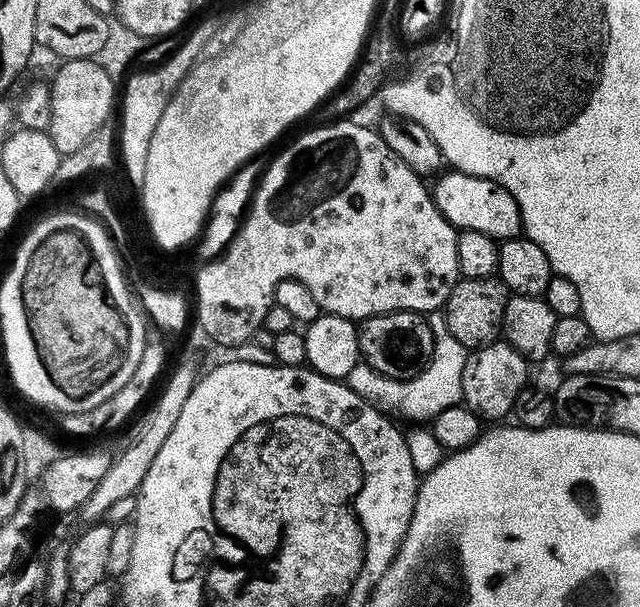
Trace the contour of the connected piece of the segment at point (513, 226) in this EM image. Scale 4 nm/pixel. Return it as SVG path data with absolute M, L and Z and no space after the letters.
M446 171L434 183L432 196L436 207L448 218L455 229L484 231L484 235L493 237L499 243L522 233L522 216L516 199L512 199L512 195L508 195L508 191L501 185L497 185L495 181L473 177L467 173Z

